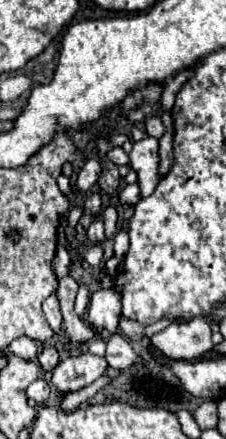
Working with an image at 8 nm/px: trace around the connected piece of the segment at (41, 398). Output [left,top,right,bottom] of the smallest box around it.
[27,380,49,404]

